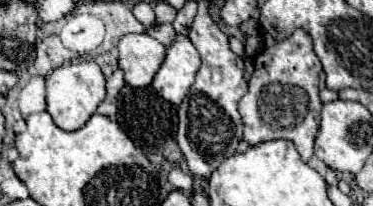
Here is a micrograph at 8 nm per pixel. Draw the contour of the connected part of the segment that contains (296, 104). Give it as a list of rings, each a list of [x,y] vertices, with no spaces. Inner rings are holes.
[[[296,28],[288,38],[274,40],[264,34],[262,50],[254,56],[254,74],[248,82],[248,92],[238,104],[244,124],[244,140],[260,144],[264,140],[292,140],[304,162],[314,156],[314,140],[320,128],[322,100],[318,96],[318,76],[322,64],[312,50],[312,38],[306,30]]]

